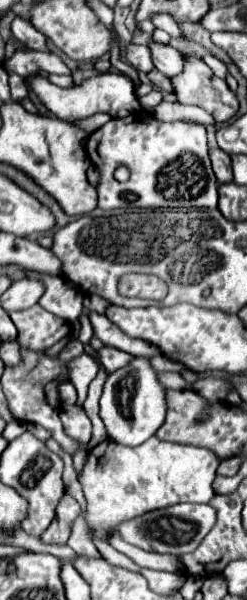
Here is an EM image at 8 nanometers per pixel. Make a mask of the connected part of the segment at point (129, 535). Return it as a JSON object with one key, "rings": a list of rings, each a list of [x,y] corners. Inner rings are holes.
{"rings":[[[181,503],[181,505],[171,505],[165,509],[149,511],[145,515],[139,515],[137,519],[123,521],[117,525],[117,533],[123,537],[123,541],[143,551],[183,555],[183,553],[193,553],[213,525],[215,525],[215,509],[211,505]]]}

